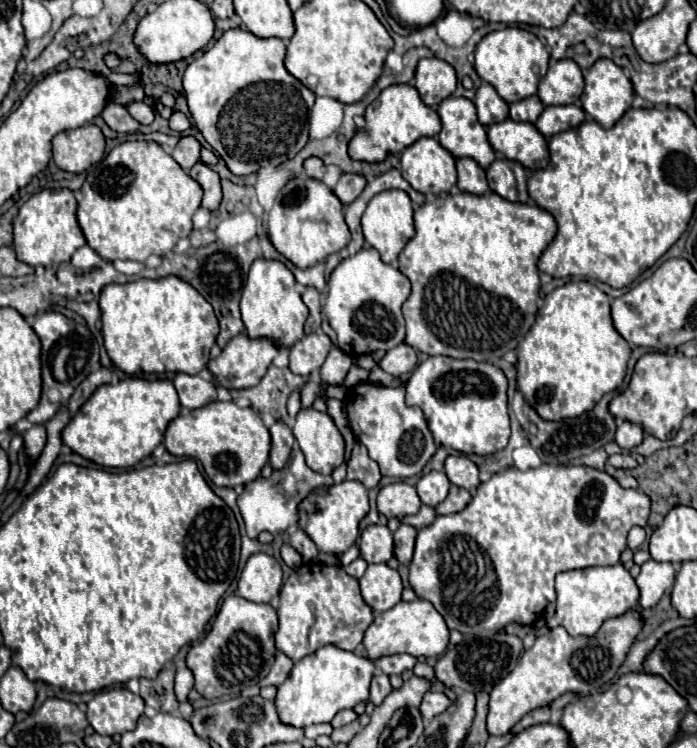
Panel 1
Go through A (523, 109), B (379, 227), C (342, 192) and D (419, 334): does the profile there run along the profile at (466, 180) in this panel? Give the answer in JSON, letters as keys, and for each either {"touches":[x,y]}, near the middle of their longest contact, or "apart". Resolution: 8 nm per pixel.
{"A":"apart","B":"apart","C":"apart","D":{"touches":[472,193]}}

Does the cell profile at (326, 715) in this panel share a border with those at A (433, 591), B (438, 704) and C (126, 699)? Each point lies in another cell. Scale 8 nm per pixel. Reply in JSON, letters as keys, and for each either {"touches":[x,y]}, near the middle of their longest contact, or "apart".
{"A":"apart","B":"apart","C":"apart"}

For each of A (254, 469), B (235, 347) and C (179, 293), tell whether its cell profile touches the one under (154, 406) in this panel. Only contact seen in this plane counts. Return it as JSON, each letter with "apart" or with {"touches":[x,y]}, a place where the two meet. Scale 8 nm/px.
{"A":{"touches":[168,423]},"B":"apart","C":{"touches":[149,376]}}

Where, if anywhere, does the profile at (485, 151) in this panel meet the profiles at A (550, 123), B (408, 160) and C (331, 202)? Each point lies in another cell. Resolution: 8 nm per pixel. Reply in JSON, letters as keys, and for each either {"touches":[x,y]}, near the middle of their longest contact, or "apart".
{"A":"apart","B":{"touches":[445,148]},"C":"apart"}

